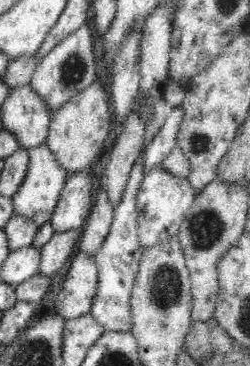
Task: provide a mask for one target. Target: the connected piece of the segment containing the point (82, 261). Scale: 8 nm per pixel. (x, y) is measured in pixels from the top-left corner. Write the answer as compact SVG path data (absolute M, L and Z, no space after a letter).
M79 249L64 278L62 289L56 296L55 306L61 317L76 319L90 314L98 280L95 258Z

